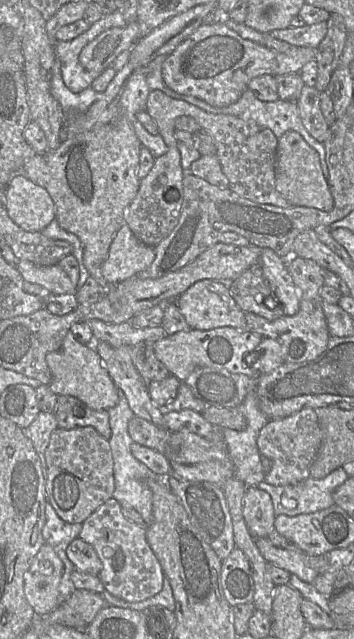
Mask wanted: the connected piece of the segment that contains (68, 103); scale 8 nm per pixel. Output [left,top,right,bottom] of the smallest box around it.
[50,58,101,114]

